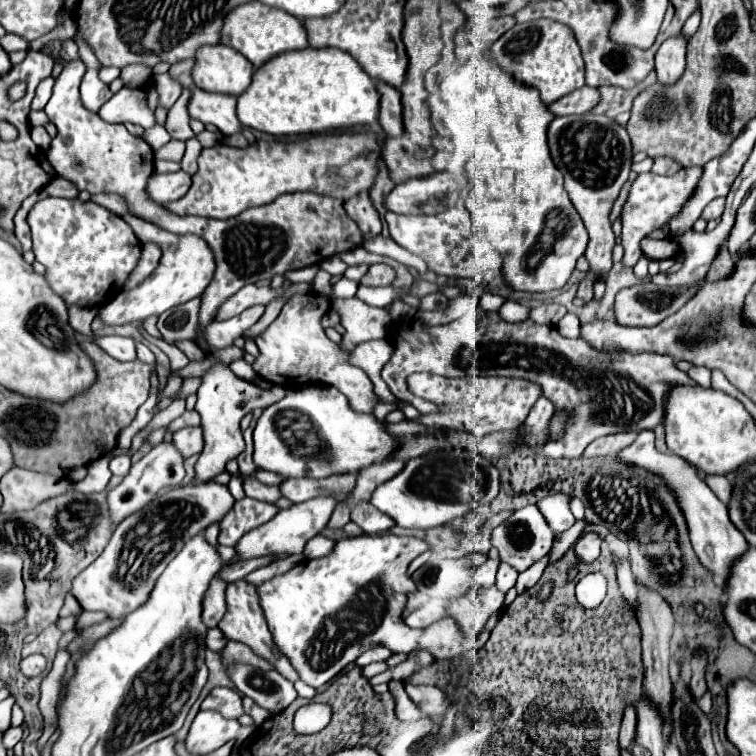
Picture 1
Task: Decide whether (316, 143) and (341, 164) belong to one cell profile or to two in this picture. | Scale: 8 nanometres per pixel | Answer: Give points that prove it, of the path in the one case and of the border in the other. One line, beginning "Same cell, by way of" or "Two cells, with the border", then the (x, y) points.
Same cell, by way of (328, 154)

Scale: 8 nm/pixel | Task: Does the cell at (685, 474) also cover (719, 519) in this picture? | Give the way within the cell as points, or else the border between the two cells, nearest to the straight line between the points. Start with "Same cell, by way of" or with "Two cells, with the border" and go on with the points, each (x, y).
Same cell, by way of (705, 497)

